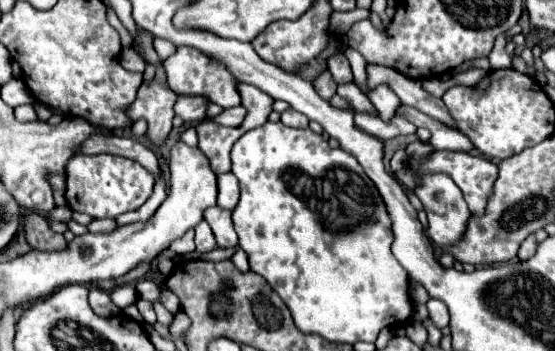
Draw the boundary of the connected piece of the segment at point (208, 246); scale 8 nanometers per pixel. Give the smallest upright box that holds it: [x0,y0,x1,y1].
[196,220,216,254]

